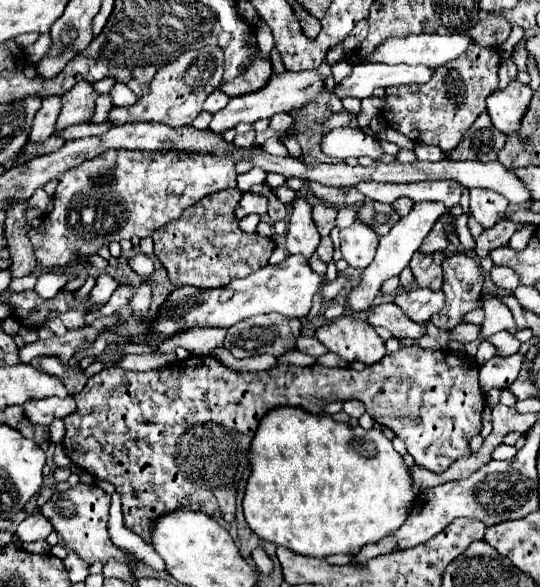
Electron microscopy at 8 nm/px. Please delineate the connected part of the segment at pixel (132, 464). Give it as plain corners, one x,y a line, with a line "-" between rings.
419,345
401,347
397,353
385,355
363,371
355,371
351,367
331,369
315,363
311,367
275,365
273,369
259,373
241,373
221,365
211,355
197,355
177,361
167,369
147,373
111,367
93,375
85,389
75,395
77,413
73,413
73,417
65,417
63,445
65,453
77,467
115,485
123,503
125,527
151,543
153,523
165,513
173,513
177,509
201,511
225,521
235,519
237,481
249,471
247,453
257,425
269,409
281,405
301,407
309,413
321,415
323,407
331,401
359,399
377,423
389,427
405,441
409,455
419,467
443,473
459,457
469,455
469,441
481,431
485,393
481,391
477,377
477,363
467,355
457,355
449,349
423,349

